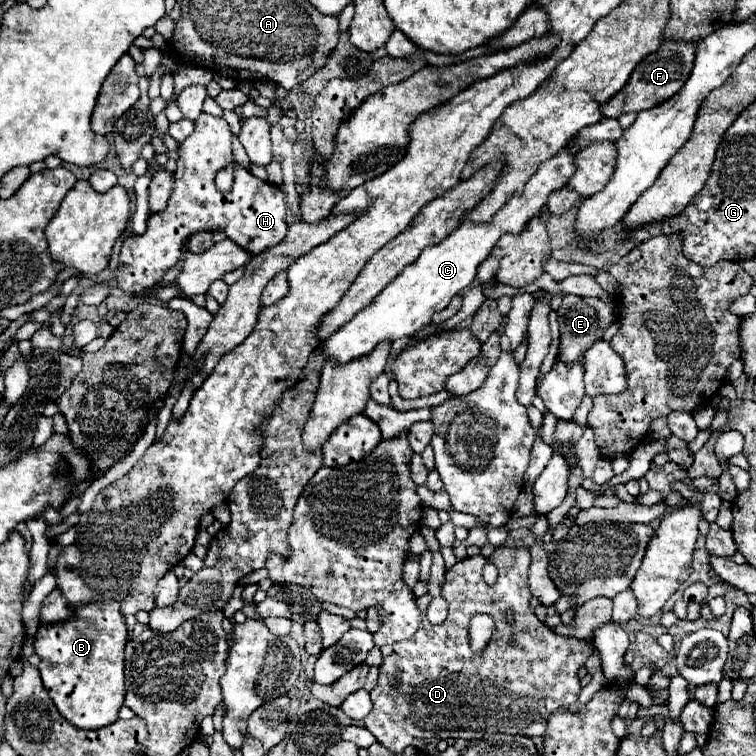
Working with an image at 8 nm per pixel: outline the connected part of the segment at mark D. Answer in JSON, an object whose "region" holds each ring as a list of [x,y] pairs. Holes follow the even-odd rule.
{"region":[[[502,544],[502,546],[498,546],[498,548],[494,550],[494,554],[490,556],[490,562],[498,568],[498,580],[496,580],[492,586],[488,586],[488,584],[484,582],[484,578],[482,578],[482,566],[486,564],[486,558],[484,558],[484,556],[478,554],[478,556],[472,556],[472,558],[458,560],[458,562],[454,564],[454,578],[452,578],[452,582],[444,582],[444,586],[442,586],[442,596],[444,596],[444,600],[448,602],[448,618],[446,618],[446,622],[442,622],[440,626],[430,624],[428,618],[426,618],[426,608],[428,608],[428,604],[430,604],[432,598],[430,598],[430,594],[418,598],[416,602],[418,602],[420,612],[422,612],[422,622],[420,622],[418,632],[416,632],[410,640],[394,644],[394,652],[392,652],[388,658],[384,658],[384,662],[382,662],[382,666],[380,666],[378,684],[376,684],[374,690],[370,692],[374,708],[372,708],[372,712],[364,718],[364,728],[370,730],[370,732],[376,736],[376,740],[378,740],[380,744],[384,744],[388,750],[392,750],[392,752],[402,752],[406,746],[414,746],[414,748],[420,748],[420,750],[422,750],[422,748],[426,748],[426,744],[438,744],[438,740],[448,740],[448,738],[482,740],[482,738],[488,738],[488,736],[492,736],[492,734],[514,734],[514,736],[516,736],[516,734],[522,734],[522,736],[530,736],[530,738],[532,738],[532,736],[542,736],[542,734],[546,732],[546,716],[550,716],[550,714],[552,714],[554,710],[558,710],[558,708],[564,708],[564,706],[576,702],[576,698],[578,698],[578,694],[580,694],[580,688],[582,688],[582,686],[580,686],[580,680],[578,680],[578,668],[582,668],[582,666],[586,664],[588,656],[592,654],[592,644],[590,644],[588,640],[576,640],[576,638],[560,636],[560,634],[556,634],[554,630],[550,630],[544,622],[540,622],[540,620],[534,616],[534,612],[532,612],[532,608],[530,608],[530,598],[532,598],[532,594],[530,594],[530,588],[528,588],[528,568],[530,568],[530,548],[528,548],[528,546],[522,546],[522,544],[518,544],[518,546],[514,546],[514,544]],[[508,608],[514,610],[514,622],[512,622],[512,624],[508,624],[508,620],[506,620],[506,610],[508,610]],[[474,614],[488,614],[488,616],[492,616],[494,622],[496,622],[494,636],[492,636],[488,648],[484,650],[484,654],[472,654],[472,650],[470,650],[468,626],[470,626],[470,618],[472,618]]]}

